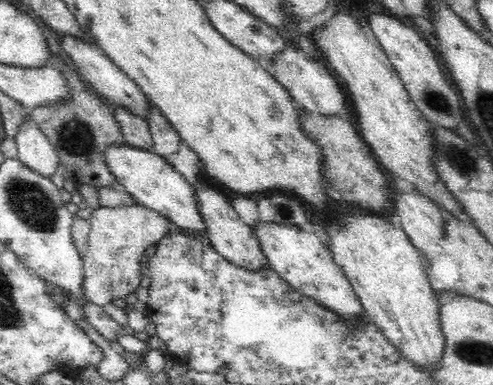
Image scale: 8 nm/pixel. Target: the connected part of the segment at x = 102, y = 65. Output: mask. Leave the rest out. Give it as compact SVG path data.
M70 34L63 35L61 45L68 57L70 57L76 64L76 67L78 67L81 79L90 83L90 86L94 88L94 93L104 99L109 105L126 108L130 110L130 112L134 112L136 116L145 119L150 107L148 97L142 93L138 85L130 80L130 78L105 54L105 51L100 46Z

